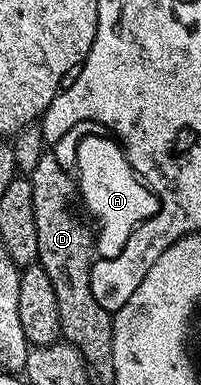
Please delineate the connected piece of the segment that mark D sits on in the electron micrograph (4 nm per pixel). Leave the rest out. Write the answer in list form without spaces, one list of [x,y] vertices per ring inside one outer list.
[[[52,154],[39,158],[39,166],[31,173],[35,202],[35,234],[39,234],[38,261],[47,270],[51,286],[55,286],[55,302],[59,302],[62,337],[75,344],[87,358],[112,357],[113,318],[95,302],[91,266],[95,259],[95,232],[86,207],[81,203],[81,190],[74,173],[69,172]]]

